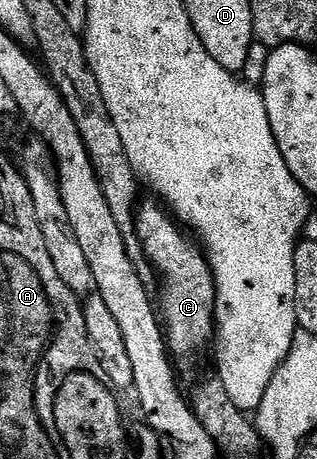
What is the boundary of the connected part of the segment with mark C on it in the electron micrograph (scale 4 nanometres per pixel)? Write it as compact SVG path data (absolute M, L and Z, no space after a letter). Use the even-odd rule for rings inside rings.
M142 202L138 206L137 236L159 283L161 279L159 319L172 358L180 361L199 354L208 343L210 346L214 342L217 286L200 242L186 233L182 224L160 202L152 202Z

